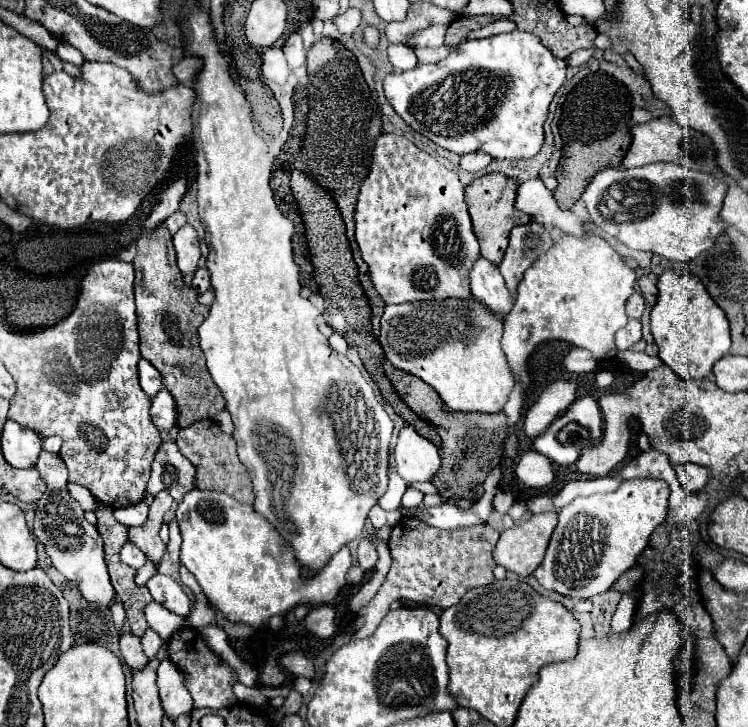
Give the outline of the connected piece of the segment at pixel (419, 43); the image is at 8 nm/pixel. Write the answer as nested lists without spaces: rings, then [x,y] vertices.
[[[432,25],[417,32],[410,40],[410,47],[422,48],[422,46],[430,46],[430,48],[439,48],[444,45],[447,29],[448,25]]]

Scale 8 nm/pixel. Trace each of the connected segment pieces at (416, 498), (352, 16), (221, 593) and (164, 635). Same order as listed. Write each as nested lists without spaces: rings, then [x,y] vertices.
[[[408,488],[402,496],[402,506],[410,506],[410,508],[416,508],[416,506],[422,506],[424,502],[424,494],[416,488]]]
[[[350,8],[350,10],[346,10],[342,16],[338,16],[334,22],[336,22],[336,26],[338,26],[340,32],[344,32],[344,34],[354,34],[356,28],[360,26],[360,22],[362,22],[362,14],[360,14],[358,8]]]
[[[192,490],[176,508],[176,520],[180,524],[182,534],[182,552],[180,564],[186,566],[202,586],[208,602],[224,614],[228,622],[242,622],[252,628],[266,628],[268,620],[276,614],[286,614],[294,607],[302,604],[330,604],[346,584],[346,570],[352,566],[348,546],[342,552],[334,554],[332,560],[315,575],[313,580],[302,580],[299,565],[296,565],[294,552],[290,544],[278,534],[278,530],[254,510],[252,504],[242,504],[228,494],[210,492],[210,490]]]
[[[150,602],[146,606],[146,620],[152,630],[156,630],[163,640],[168,640],[176,630],[180,629],[184,618],[170,612],[158,602]]]

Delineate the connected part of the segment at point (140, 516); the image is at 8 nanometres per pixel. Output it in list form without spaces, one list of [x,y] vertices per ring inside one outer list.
[[[136,504],[136,506],[126,506],[126,508],[116,508],[114,516],[120,524],[124,526],[142,526],[148,516],[148,506],[146,504]]]

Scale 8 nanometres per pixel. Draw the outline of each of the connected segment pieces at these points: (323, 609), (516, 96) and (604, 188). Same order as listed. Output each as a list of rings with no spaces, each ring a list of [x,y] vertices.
[[[318,606],[306,616],[306,628],[322,638],[328,640],[334,634],[334,608],[330,606]]]
[[[512,30],[508,34],[490,36],[484,40],[468,40],[456,52],[448,54],[440,64],[422,64],[408,72],[388,74],[384,80],[386,100],[396,114],[416,132],[430,138],[438,146],[454,152],[486,152],[494,158],[532,158],[544,142],[542,124],[548,116],[548,106],[556,90],[566,78],[566,60],[556,58],[534,34]]]
[[[654,162],[648,166],[624,170],[608,168],[598,172],[592,182],[586,186],[582,200],[590,212],[592,222],[606,234],[618,238],[628,248],[652,252],[670,260],[690,262],[704,250],[710,250],[720,234],[726,232],[726,222],[720,218],[720,208],[726,196],[726,182],[712,178],[710,174],[684,168],[680,164]]]

